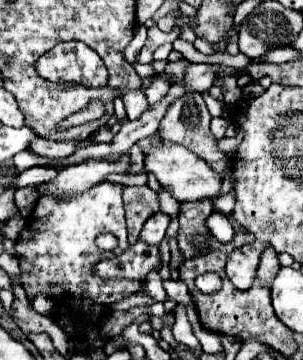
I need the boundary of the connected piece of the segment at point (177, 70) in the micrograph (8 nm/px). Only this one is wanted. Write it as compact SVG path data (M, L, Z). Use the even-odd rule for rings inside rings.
M181 59L181 61L175 61L175 63L169 63L167 65L167 69L165 69L165 73L171 73L171 75L175 75L175 83L181 83L183 81L183 73L185 73L185 67L189 65L189 61L187 59Z

